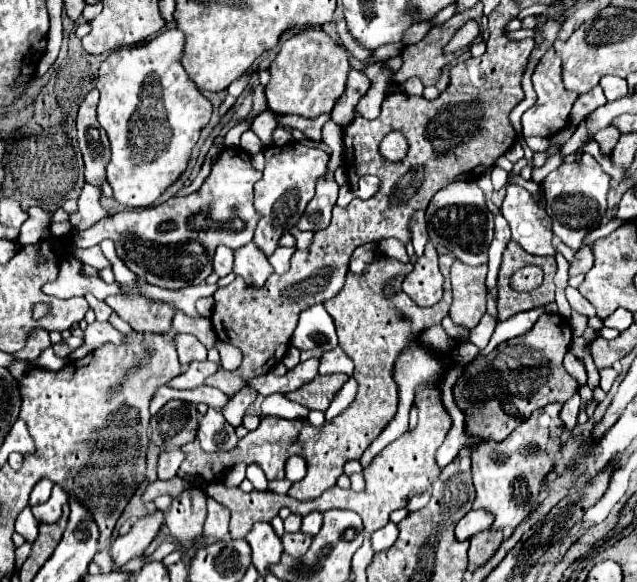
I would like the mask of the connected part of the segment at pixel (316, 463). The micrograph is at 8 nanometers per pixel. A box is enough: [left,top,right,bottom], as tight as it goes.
[178,253,452,501]

